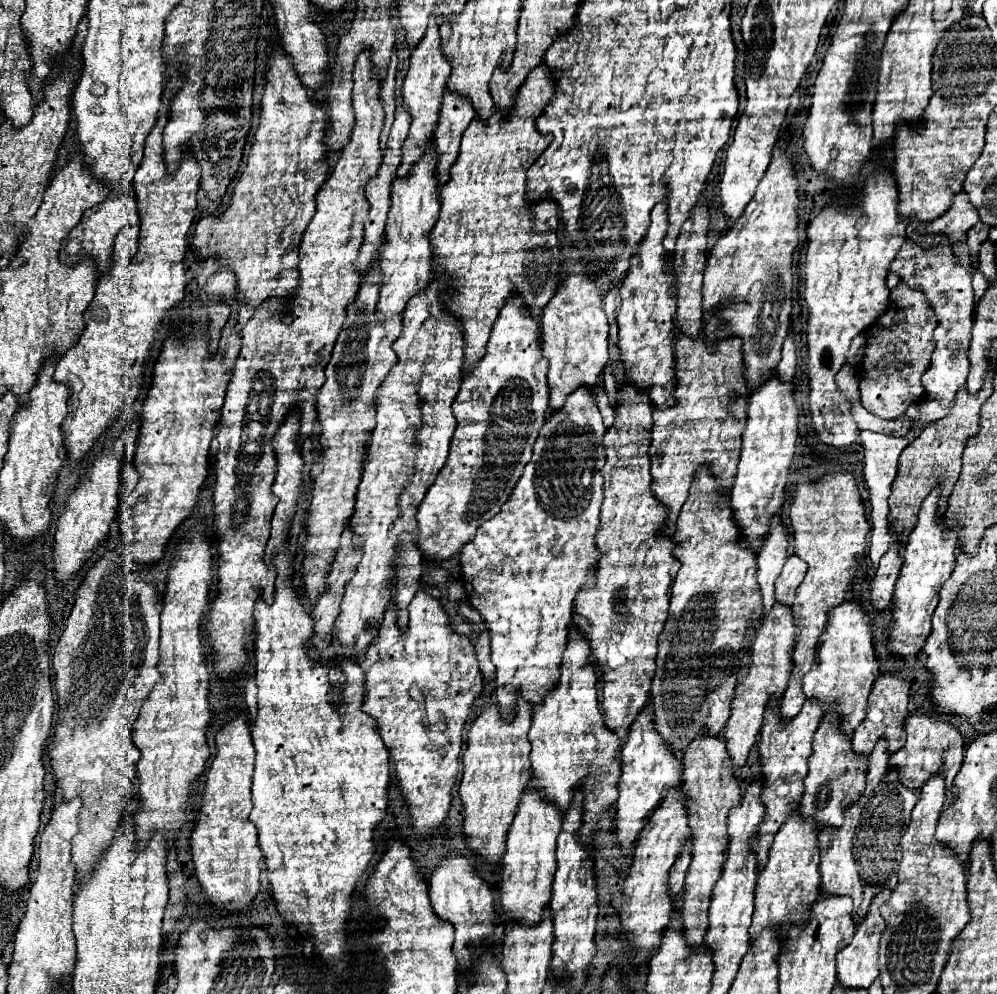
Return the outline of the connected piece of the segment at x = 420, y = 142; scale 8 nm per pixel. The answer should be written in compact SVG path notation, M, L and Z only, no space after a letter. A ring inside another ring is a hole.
M428 19L428 31L426 31L424 39L416 45L416 51L410 57L410 69L404 79L402 95L404 95L406 107L412 115L412 123L410 123L410 131L404 141L404 147L402 147L402 163L400 163L396 175L408 175L412 163L416 163L416 159L424 153L426 141L434 135L434 129L438 123L440 101L442 101L450 73L452 73L452 69L448 65L448 59L442 55L442 39L438 33L438 19Z

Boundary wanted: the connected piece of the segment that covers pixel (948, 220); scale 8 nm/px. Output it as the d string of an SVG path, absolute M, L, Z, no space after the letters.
M964 191L954 193L952 197L952 207L940 217L934 219L932 223L920 223L924 233L944 233L950 237L950 241L964 241L966 231L978 223L978 215L976 215L976 207L972 207L972 203L968 203L968 195L964 195Z

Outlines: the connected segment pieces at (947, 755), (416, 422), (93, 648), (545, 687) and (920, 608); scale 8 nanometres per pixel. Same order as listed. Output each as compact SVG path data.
M920 709L910 713L904 719L904 731L906 731L906 741L904 747L890 753L890 765L900 769L900 781L910 787L918 789L924 785L924 781L934 775L934 773L944 773L946 775L946 789L952 793L952 799L956 797L956 791L952 789L952 781L962 765L964 759L964 737L958 731L958 727L952 721L954 717L944 713L944 715L922 715Z
M438 273L428 283L428 287L424 287L408 301L402 313L402 333L392 345L398 355L398 363L392 367L388 379L382 383L376 395L378 423L372 431L368 459L364 463L362 481L356 491L356 511L352 517L352 529L356 533L354 541L356 545L362 545L364 555L356 565L356 575L346 585L346 593L340 605L340 615L334 625L334 639L338 639L342 645L342 651L336 653L336 659L342 657L356 659L354 655L370 645L370 641L378 633L384 611L392 601L392 593L390 593L392 581L396 585L404 581L410 585L414 581L420 581L422 575L422 553L416 547L416 537L418 537L416 511L428 487L434 483L436 473L440 471L440 467L448 457L448 445L456 427L456 419L452 415L452 401L460 389L462 363L464 363L464 327L462 327L464 323L460 321L460 317L448 311L448 303L452 301L452 297L456 297L456 291L452 289L452 277L446 273Z
M116 549L116 551L108 551L108 555L100 557L86 573L86 577L82 579L80 587L76 589L76 595L74 595L74 607L70 611L70 617L66 621L66 629L54 649L54 657L52 657L52 663L54 663L54 671L56 671L56 679L54 679L54 685L56 685L56 695L58 695L58 719L56 719L56 727L54 727L54 739L52 739L52 745L50 745L50 763L52 763L52 769L54 769L54 779L56 779L56 785L62 789L62 797L64 799L72 799L76 795L82 797L82 809L80 809L80 831L78 835L72 839L72 859L74 859L74 865L76 865L76 879L82 881L86 879L88 871L94 869L94 863L100 859L100 853L108 847L108 843L112 841L114 837L114 831L120 823L120 817L124 815L126 811L126 805L130 801L130 781L132 777L136 775L136 763L140 759L140 751L138 747L132 743L132 731L134 731L134 723L138 719L138 711L140 711L140 705L142 701L148 697L148 693L152 691L152 687L158 683L160 675L156 671L156 665L158 665L158 659L160 659L160 653L158 653L158 639L160 639L160 597L158 597L158 591L154 587L154 583L142 573L142 571L132 571L126 563L124 563L124 557L122 553Z
M580 387L576 389L574 393L568 395L564 407L560 411L546 411L546 423L542 425L540 429L540 435L534 443L534 455L532 459L528 461L528 465L524 467L524 473L522 477L518 479L512 495L510 495L510 501L504 503L504 507L500 509L498 515L494 515L492 519L480 523L478 531L476 531L476 537L466 543L462 547L462 553L460 553L460 577L462 577L462 585L466 589L466 597L468 597L468 603L482 615L482 619L486 621L488 629L490 629L490 637L492 637L492 663L496 665L496 701L500 703L502 707L502 715L506 719L512 719L514 715L514 703L516 703L516 693L522 693L532 705L534 703L540 703L544 693L550 691L556 683L556 679L560 677L560 663L562 663L562 653L564 653L564 647L566 647L566 635L568 635L568 625L572 621L572 601L578 593L578 589L582 585L592 585L594 583L594 575L592 575L592 569L596 565L596 561L600 559L600 551L596 549L596 543L594 543L594 537L600 529L600 519L598 519L598 513L600 513L600 505L602 505L602 483L604 483L604 477L602 477L602 467L606 463L606 449L604 449L604 443L602 443L602 437L604 437L604 421L602 421L602 415L598 411L598 405L594 401L594 391L588 389L588 387Z
M934 487L932 493L924 499L922 509L918 513L918 521L908 535L904 545L904 565L900 569L900 577L896 581L894 591L894 623L892 623L892 637L890 637L890 651L902 655L906 659L914 657L922 647L926 637L930 635L930 619L938 605L938 591L942 583L950 577L954 569L954 555L956 555L956 529L948 527L944 519L938 515L938 501L940 501L940 487Z

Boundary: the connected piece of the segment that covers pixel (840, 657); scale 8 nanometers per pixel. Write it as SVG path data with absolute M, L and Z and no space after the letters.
M850 599L846 603L836 605L828 613L826 631L820 635L818 643L818 659L812 669L804 675L804 695L816 697L824 705L838 701L838 711L842 715L842 729L852 735L856 725L866 715L866 701L872 691L872 685L878 677L878 659L872 643L870 617L862 609L858 599Z

